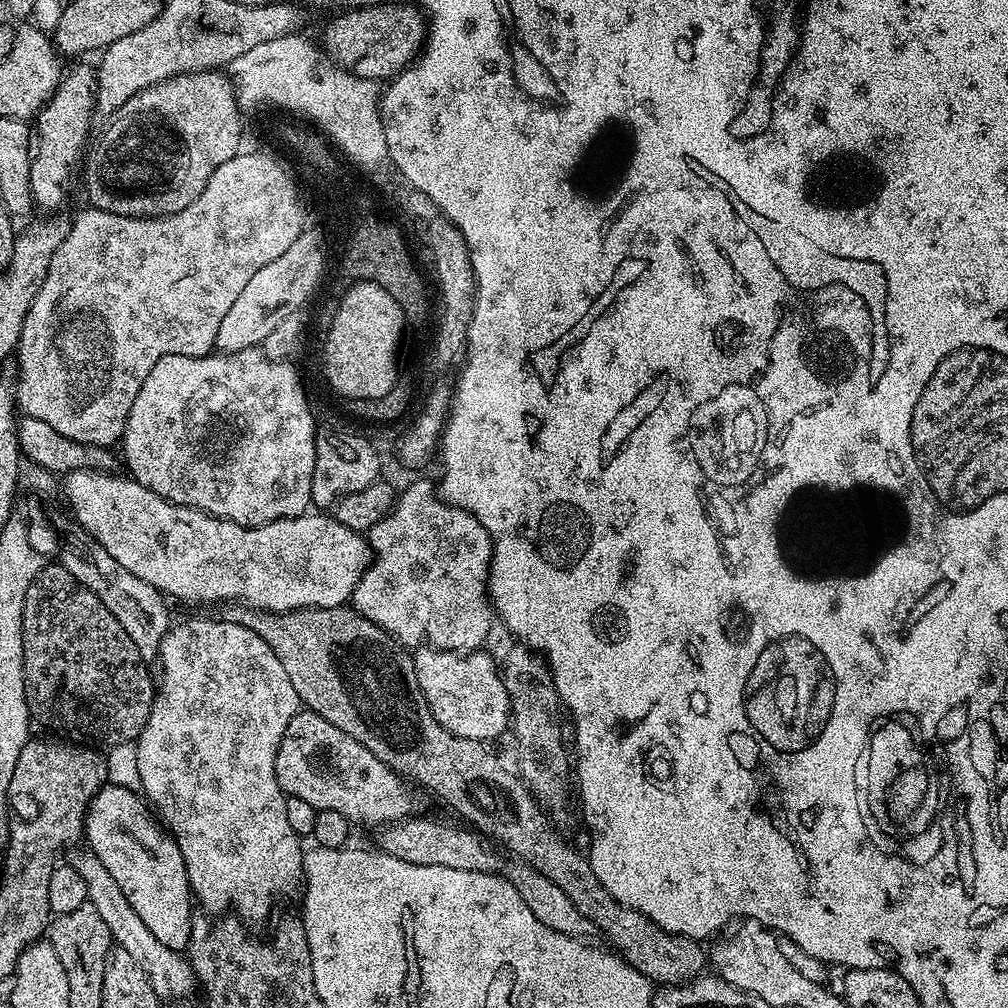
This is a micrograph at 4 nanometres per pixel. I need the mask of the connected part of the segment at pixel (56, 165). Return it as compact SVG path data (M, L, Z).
M90 67L88 68L76 68L67 73L64 79L60 81L59 88L56 89L54 95L45 102L43 108L40 109L39 112L36 113L34 117L34 147L32 149L32 165L30 166L30 186L32 187L32 203L35 205L37 209L39 208L52 208L56 203L59 202L60 199L64 196L64 187L68 184L68 175L72 172L72 167L76 164L76 159L81 159L82 153L86 148L86 140L84 144L84 131L88 128L88 115L91 117L94 112L94 89L96 86L96 73Z

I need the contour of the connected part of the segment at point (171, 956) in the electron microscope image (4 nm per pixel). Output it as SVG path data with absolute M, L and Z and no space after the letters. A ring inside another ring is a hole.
M76 846L71 852L70 862L78 870L78 874L86 878L88 903L94 906L94 910L98 910L98 914L102 914L102 922L110 926L115 947L126 950L126 954L133 956L134 962L142 966L142 974L146 974L150 986L154 986L154 994L158 994L161 1001L168 1002L184 1000L192 991L197 991L198 981L192 973L192 964L187 955L181 954L177 949L162 946L162 942L158 942L158 938L150 934L148 927L142 923L142 918L134 914L134 906L126 902L126 894L122 894L118 882L114 882L110 870L106 870L106 866L102 866L102 862L98 862L96 855L87 847Z

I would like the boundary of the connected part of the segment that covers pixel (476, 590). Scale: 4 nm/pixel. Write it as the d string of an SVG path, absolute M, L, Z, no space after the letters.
M416 480L405 492L397 495L395 506L382 522L366 533L366 539L370 559L367 570L352 591L351 607L408 650L423 645L425 641L437 650L461 654L477 651L483 645L480 643L487 638L492 620L494 624L494 609L488 595L492 539L474 514L455 504L445 504L434 491L433 481L431 484L428 480Z

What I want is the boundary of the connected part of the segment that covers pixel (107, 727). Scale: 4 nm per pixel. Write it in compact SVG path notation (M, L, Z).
M59 562L45 563L43 570L36 575L34 582L30 582L30 586L26 590L24 617L22 618L22 642L24 643L24 689L26 690L26 702L28 703L29 717L35 723L37 720L42 727L53 728L56 731L53 733L71 734L73 737L83 738L88 742L95 742L97 745L132 744L140 737L142 726L146 726L146 718L150 718L154 695L154 680L153 677L152 680L148 677L148 668L144 665L146 657L144 653L138 650L138 646L130 638L130 634L126 634L126 630L122 630L122 626L118 626L118 618L114 618L114 614L110 614L110 610L106 606L102 606L100 599L90 590L86 590L86 586L82 586L75 580Z

